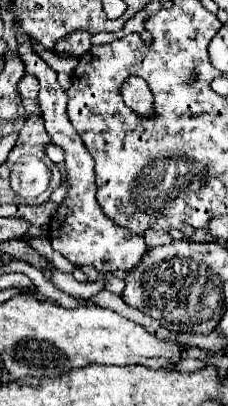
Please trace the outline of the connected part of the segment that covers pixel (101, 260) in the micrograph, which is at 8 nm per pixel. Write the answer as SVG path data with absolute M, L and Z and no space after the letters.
M17 28L17 52L25 64L25 70L33 74L39 80L39 104L43 110L43 120L47 132L53 136L53 144L61 146L65 150L65 180L71 184L71 190L67 198L61 202L57 216L51 220L51 232L49 240L57 252L61 252L69 262L81 264L81 266L93 266L97 272L115 272L115 270L129 270L139 264L141 256L145 254L145 238L129 232L127 228L119 228L119 224L113 224L109 220L97 200L95 200L95 172L93 172L93 158L89 156L83 140L71 126L67 118L67 94L61 90L57 82L57 72L35 54L31 40L25 32Z

